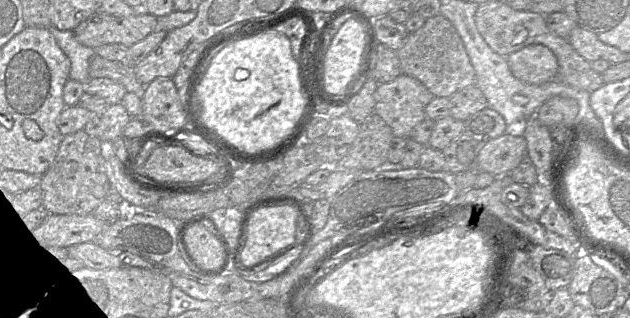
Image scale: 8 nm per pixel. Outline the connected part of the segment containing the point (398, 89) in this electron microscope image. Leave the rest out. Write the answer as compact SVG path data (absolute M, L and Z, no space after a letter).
M402 73L390 82L378 84L374 114L391 128L394 137L409 138L412 130L426 118L425 107L433 97L420 81Z

